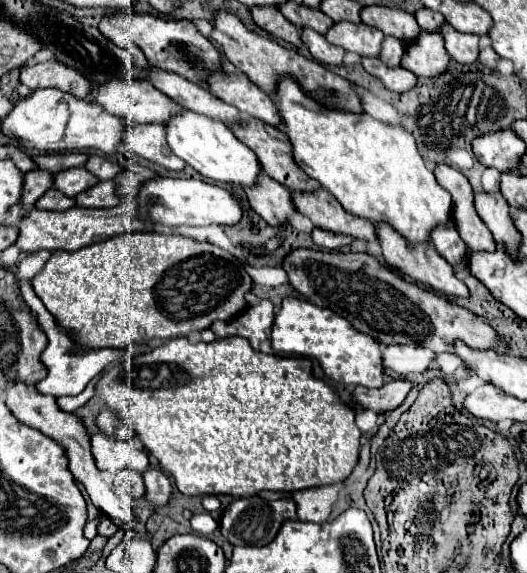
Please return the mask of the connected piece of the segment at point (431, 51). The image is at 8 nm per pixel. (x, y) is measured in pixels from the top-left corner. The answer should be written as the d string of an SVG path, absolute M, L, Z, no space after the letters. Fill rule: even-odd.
M440 32L434 34L422 34L418 42L408 44L406 54L402 58L402 66L416 76L436 78L446 72L450 64L450 56L444 48L444 38Z

